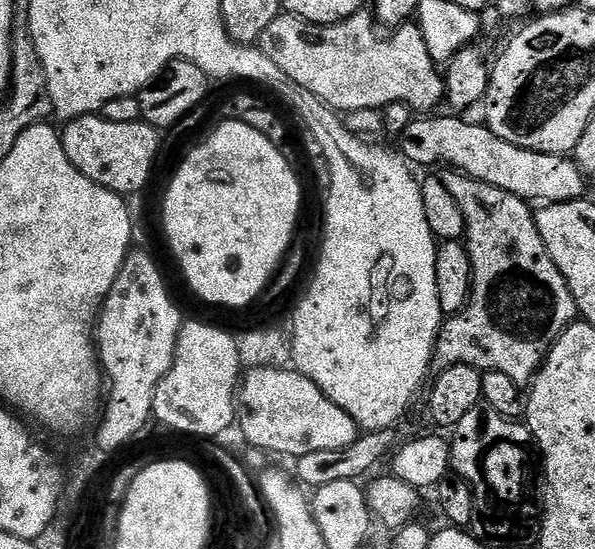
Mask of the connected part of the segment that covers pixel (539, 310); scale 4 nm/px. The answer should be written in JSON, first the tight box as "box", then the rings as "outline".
{"box":[434,170,576,386],"outline":[[[447,170],[444,173],[441,179],[445,190],[453,194],[463,215],[465,243],[471,263],[471,299],[460,312],[444,319],[435,343],[434,367],[442,370],[454,364],[464,364],[483,372],[500,372],[521,386],[530,385],[559,335],[576,323],[573,294],[561,270],[557,270],[553,258],[549,258],[545,242],[541,242],[535,212],[528,201],[505,190],[497,190],[497,186],[489,186],[489,182],[469,178],[464,172]]]}

